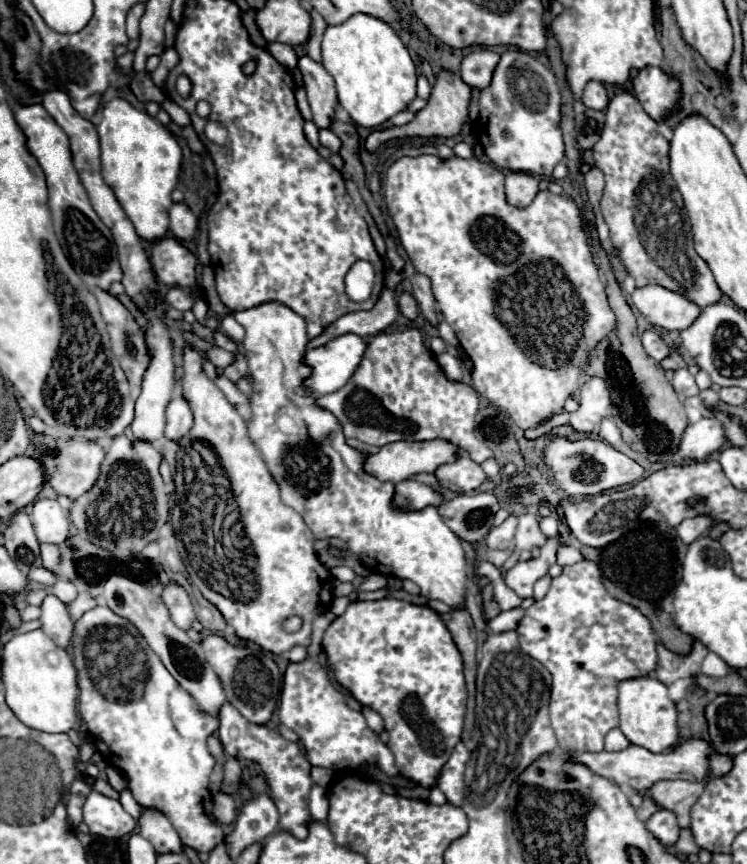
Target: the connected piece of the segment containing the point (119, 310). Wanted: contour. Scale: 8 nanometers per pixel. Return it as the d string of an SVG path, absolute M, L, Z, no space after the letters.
M95 287L93 289L93 295L97 297L99 301L99 307L101 307L101 317L107 325L107 333L109 333L109 339L111 339L111 349L113 349L113 355L117 357L117 361L121 363L121 369L125 371L127 375L127 381L131 385L131 399L135 401L139 397L139 391L141 391L141 383L143 383L143 371L147 371L149 363L151 363L151 353L149 353L149 347L145 343L145 329L137 325L135 317L123 307L123 303L113 297L109 291L105 289L99 289Z

